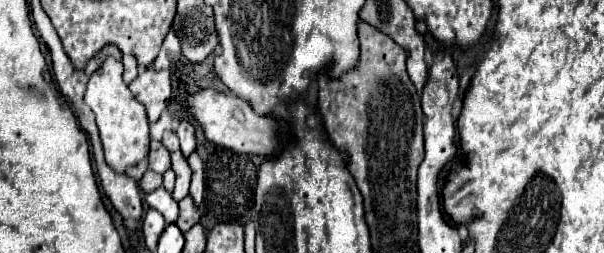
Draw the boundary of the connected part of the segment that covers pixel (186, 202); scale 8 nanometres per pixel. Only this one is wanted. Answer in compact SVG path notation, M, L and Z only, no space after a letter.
M191 196L183 198L183 200L179 202L179 208L181 208L181 214L179 214L177 226L179 226L183 232L187 232L187 230L189 230L193 224L197 224L197 222L199 222L199 218L201 218L201 212L197 210L195 202L191 200Z

